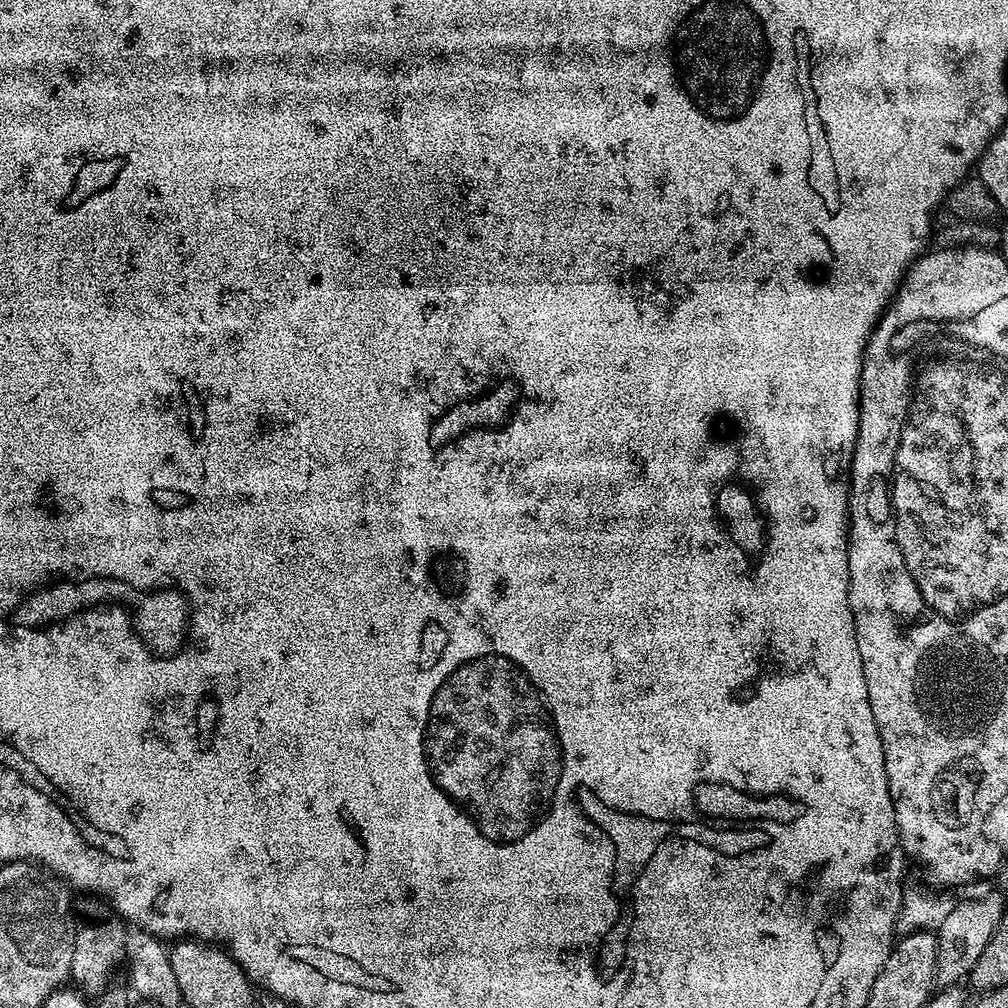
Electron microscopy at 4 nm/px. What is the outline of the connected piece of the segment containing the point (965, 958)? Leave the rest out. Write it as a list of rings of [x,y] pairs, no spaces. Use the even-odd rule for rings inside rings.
[[[994,892],[980,900],[959,901],[937,929],[936,979],[941,987],[957,985],[963,977],[971,975],[973,966],[1005,919],[1003,899],[1001,893]]]

